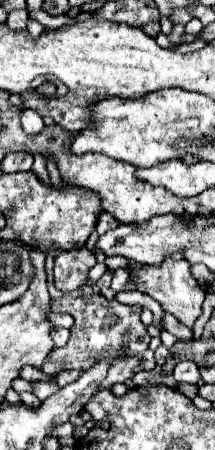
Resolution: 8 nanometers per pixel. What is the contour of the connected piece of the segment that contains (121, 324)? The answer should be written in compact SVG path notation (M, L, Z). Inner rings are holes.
M51 286L51 300L53 300L53 310L55 312L63 312L63 314L71 314L75 318L75 326L71 328L71 338L67 342L67 346L55 348L51 352L51 356L45 360L43 364L43 372L49 376L57 376L61 370L87 370L91 368L91 364L99 362L103 356L107 356L107 352L119 352L119 344L123 340L123 332L131 332L131 340L127 344L127 352L123 354L137 354L143 352L149 346L151 336L147 334L147 328L141 322L141 306L127 306L127 304L119 304L117 300L107 300L101 294L95 294L89 286L81 286L73 292L59 292L53 290ZM67 302L83 302L81 308L73 308L67 306Z

